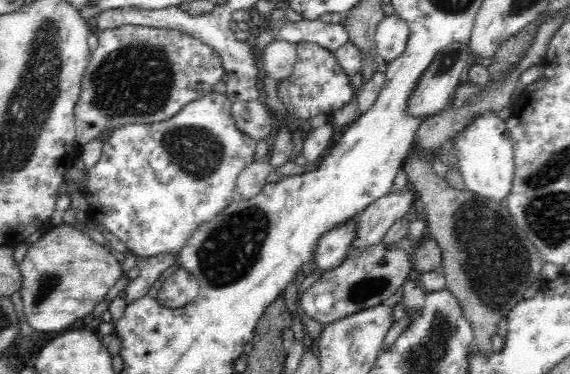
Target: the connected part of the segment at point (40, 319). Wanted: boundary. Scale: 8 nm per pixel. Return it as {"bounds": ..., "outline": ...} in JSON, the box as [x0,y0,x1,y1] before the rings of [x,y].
{"bounds":[18,223,123,334],"outline":[[[63,223],[47,227],[42,231],[40,239],[30,244],[18,265],[22,275],[20,297],[23,299],[23,313],[29,326],[41,334],[60,332],[62,329],[66,330],[73,322],[92,314],[96,305],[106,299],[107,291],[123,276],[121,265],[104,245],[95,243],[80,228]]]}

